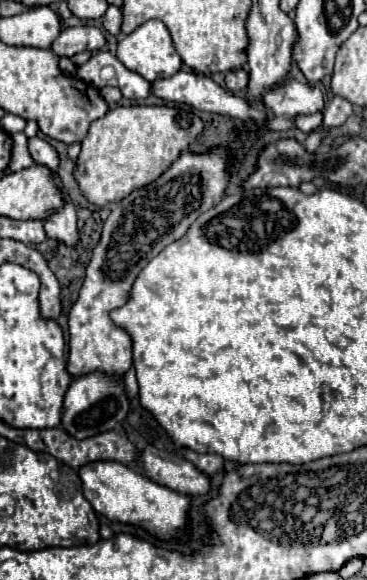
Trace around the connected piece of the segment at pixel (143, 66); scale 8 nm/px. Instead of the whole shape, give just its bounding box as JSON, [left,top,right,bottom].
[117,19,181,81]

